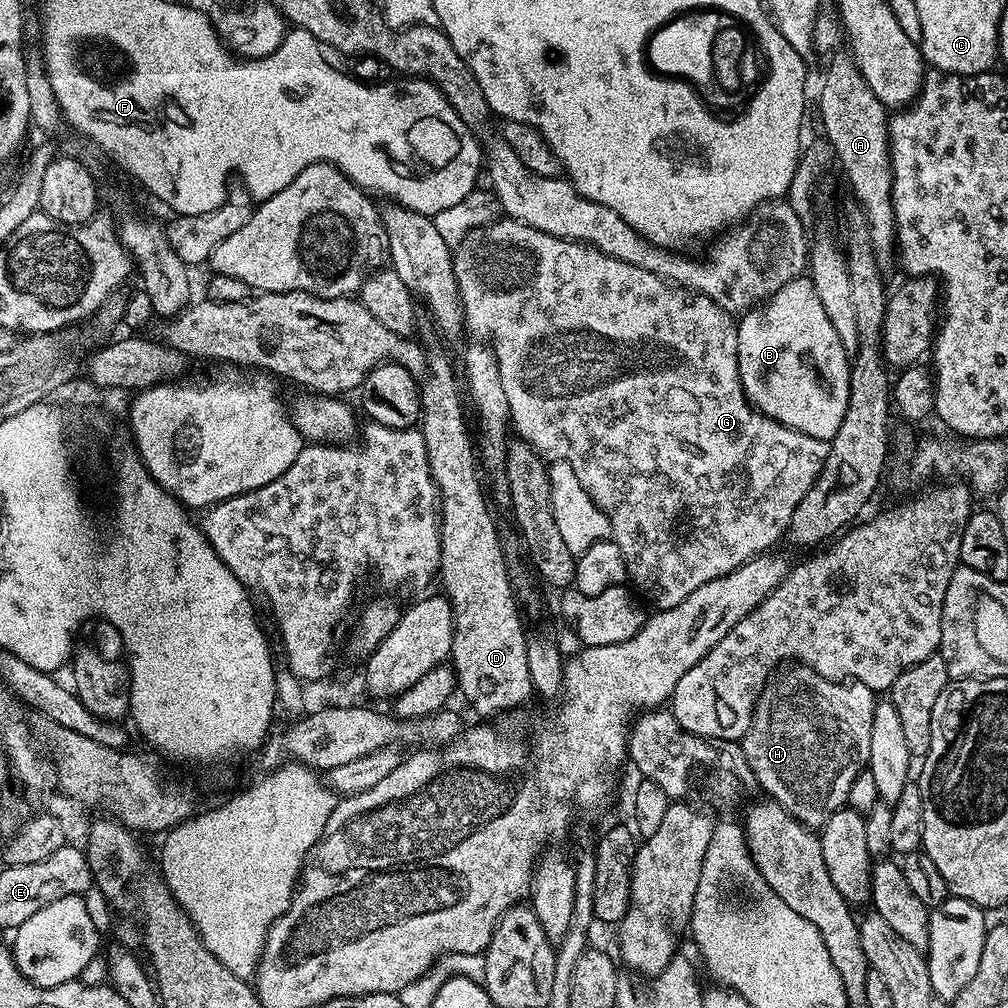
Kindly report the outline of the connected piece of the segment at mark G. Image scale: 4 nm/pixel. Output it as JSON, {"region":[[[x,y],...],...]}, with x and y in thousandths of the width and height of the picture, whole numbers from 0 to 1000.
{"region":[[[503,216],[491,218],[490,221],[484,222],[481,226],[472,226],[469,230],[463,230],[459,238],[451,243],[448,251],[448,268],[452,277],[452,283],[456,289],[456,299],[460,305],[458,320],[461,326],[465,330],[469,329],[472,332],[469,334],[479,335],[481,338],[486,339],[488,350],[492,352],[496,360],[498,387],[502,387],[504,415],[511,432],[515,436],[521,437],[535,452],[540,453],[541,457],[557,456],[558,458],[565,458],[565,466],[569,466],[570,472],[573,473],[573,478],[577,478],[577,486],[581,486],[581,490],[593,502],[593,506],[597,506],[597,510],[601,510],[601,514],[605,518],[605,526],[607,527],[605,535],[611,539],[613,546],[617,546],[617,554],[621,558],[621,565],[623,566],[626,578],[631,578],[631,581],[629,580],[630,586],[636,592],[644,591],[651,598],[650,602],[652,604],[673,601],[673,597],[685,593],[685,589],[688,589],[688,585],[692,585],[692,581],[696,581],[708,573],[716,573],[720,569],[724,569],[729,563],[736,562],[742,556],[748,556],[751,552],[761,549],[765,545],[762,544],[765,540],[770,540],[773,536],[776,536],[776,533],[781,529],[782,519],[792,502],[792,498],[796,498],[800,486],[804,486],[804,482],[808,482],[808,478],[813,472],[813,467],[817,465],[817,459],[821,453],[821,438],[804,435],[804,431],[796,431],[792,427],[776,423],[771,417],[765,417],[762,413],[757,413],[755,409],[750,408],[743,401],[742,396],[738,393],[734,372],[732,371],[731,318],[723,311],[717,310],[708,299],[699,294],[684,292],[680,287],[668,284],[664,279],[658,278],[655,274],[645,272],[645,268],[637,268],[633,264],[611,258],[608,254],[602,254],[599,250],[594,250],[592,246],[582,245],[570,238],[559,238],[550,232],[542,232],[538,228],[530,228],[530,224],[522,224],[518,220]]]}

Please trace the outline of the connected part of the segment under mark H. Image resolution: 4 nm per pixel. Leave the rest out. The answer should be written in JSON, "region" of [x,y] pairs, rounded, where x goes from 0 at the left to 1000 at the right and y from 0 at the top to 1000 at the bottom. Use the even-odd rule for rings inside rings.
{"region":[[[786,657],[767,667],[762,672],[762,676],[758,679],[758,684],[750,694],[750,703],[746,709],[746,715],[736,735],[740,755],[743,756],[743,763],[747,766],[749,777],[754,782],[755,780],[758,781],[757,789],[769,794],[770,797],[778,801],[784,809],[792,815],[796,815],[800,820],[807,823],[816,821],[817,816],[823,812],[823,808],[827,808],[832,802],[840,799],[843,779],[847,777],[847,772],[851,772],[853,766],[860,763],[861,753],[863,752],[863,716],[867,716],[867,700],[869,695],[870,691],[865,684],[860,683],[858,679],[820,675],[815,673],[815,669],[812,669],[808,664],[800,662],[799,659]]]}

